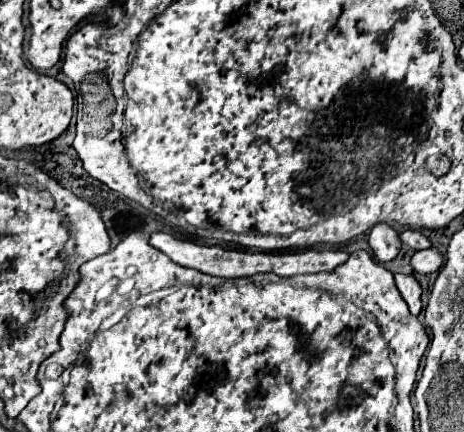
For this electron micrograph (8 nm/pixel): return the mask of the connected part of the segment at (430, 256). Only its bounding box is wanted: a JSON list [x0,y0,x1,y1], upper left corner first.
[411,247,443,273]

